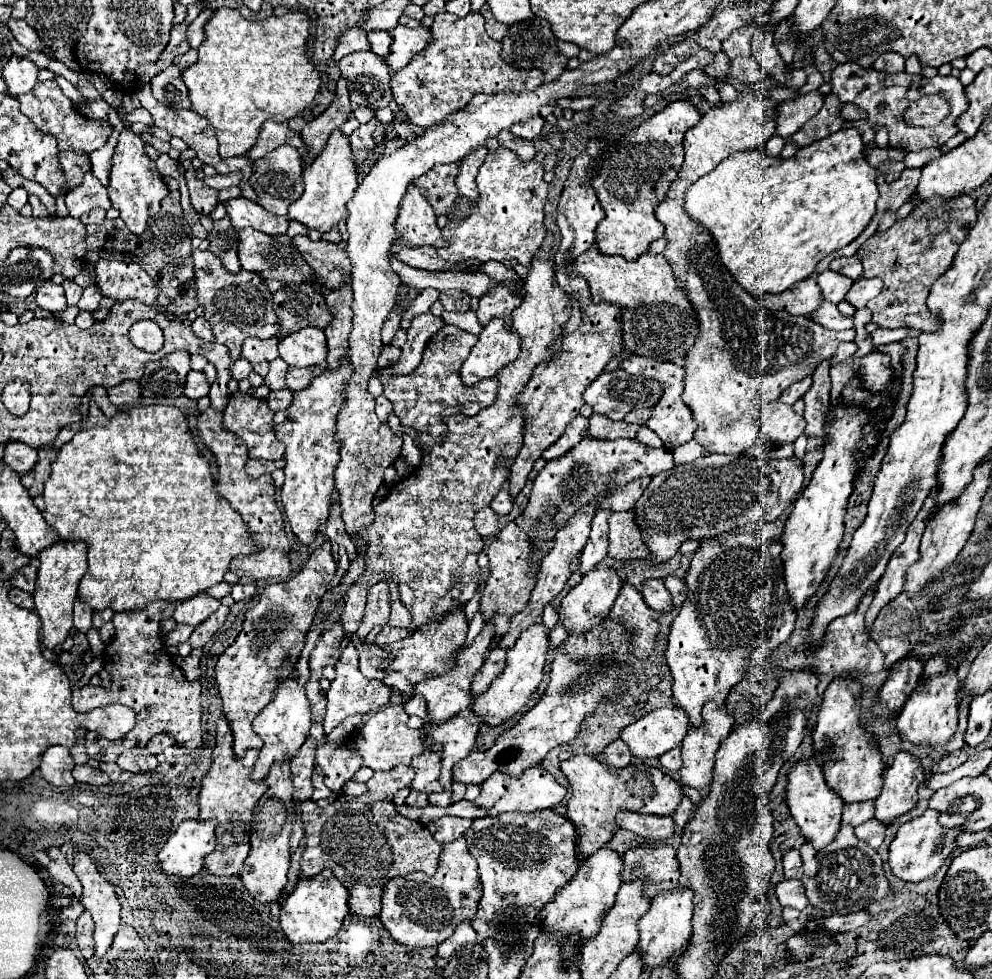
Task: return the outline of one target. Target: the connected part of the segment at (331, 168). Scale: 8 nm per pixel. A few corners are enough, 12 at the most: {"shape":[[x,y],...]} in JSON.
{"shape":[[333,131],[287,215],[327,233],[357,189],[349,137]]}

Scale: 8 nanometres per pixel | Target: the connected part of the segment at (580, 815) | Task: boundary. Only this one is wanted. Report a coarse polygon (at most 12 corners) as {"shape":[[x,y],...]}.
{"shape":[[561,763],[579,861],[619,829],[619,811],[673,815],[683,789],[655,767]]}

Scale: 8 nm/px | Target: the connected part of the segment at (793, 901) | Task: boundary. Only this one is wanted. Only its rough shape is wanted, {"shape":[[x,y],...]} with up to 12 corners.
{"shape":[[783,879],[775,895],[783,907],[809,905],[801,879]]}

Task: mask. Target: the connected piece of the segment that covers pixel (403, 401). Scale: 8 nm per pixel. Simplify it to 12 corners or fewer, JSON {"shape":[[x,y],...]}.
{"shape":[[445,325],[409,375],[379,375],[403,427],[445,433],[477,415],[497,379],[467,389],[459,367],[477,337]]}

